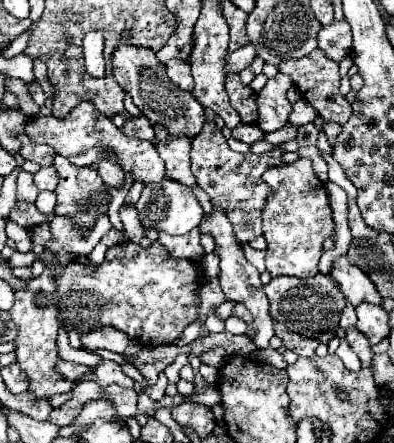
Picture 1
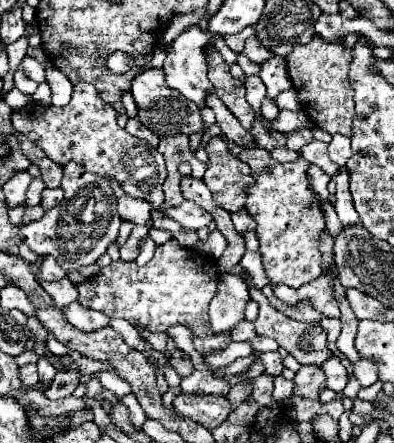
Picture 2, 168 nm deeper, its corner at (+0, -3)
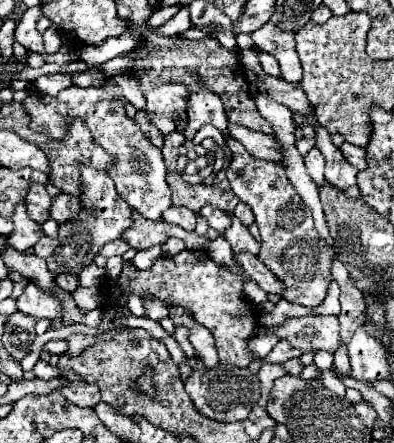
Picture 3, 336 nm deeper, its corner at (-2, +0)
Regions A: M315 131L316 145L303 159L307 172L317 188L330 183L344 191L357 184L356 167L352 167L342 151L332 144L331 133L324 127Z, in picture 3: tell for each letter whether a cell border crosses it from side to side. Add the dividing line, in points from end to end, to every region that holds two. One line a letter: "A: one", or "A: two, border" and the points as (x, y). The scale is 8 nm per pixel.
A: two, border (314, 147), (324, 158), (325, 179), (329, 182)

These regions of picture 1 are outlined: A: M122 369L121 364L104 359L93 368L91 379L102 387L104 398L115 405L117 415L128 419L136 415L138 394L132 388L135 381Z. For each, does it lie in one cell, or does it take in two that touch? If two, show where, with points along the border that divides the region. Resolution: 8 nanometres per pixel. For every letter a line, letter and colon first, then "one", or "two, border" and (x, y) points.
A: two, border (102, 388), (111, 383), (131, 388)

